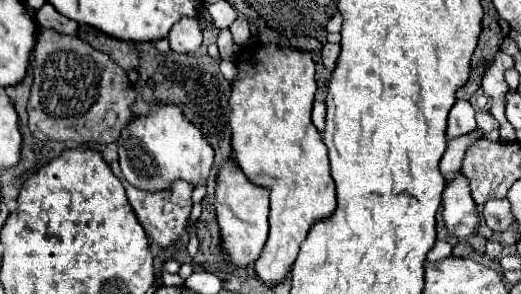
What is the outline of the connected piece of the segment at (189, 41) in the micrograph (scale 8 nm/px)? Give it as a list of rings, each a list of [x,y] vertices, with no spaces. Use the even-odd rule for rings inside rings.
[[[181,18],[181,22],[177,22],[177,26],[173,26],[173,30],[169,32],[169,42],[175,54],[197,52],[203,44],[201,24],[193,18]]]

